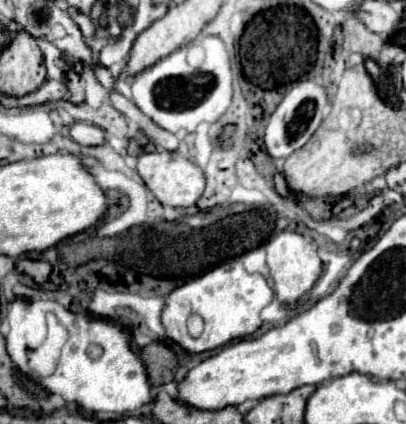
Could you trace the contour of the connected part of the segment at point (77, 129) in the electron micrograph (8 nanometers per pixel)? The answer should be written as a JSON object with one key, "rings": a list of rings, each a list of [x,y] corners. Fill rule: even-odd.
{"rings":[[[77,122],[71,128],[71,136],[75,142],[79,142],[83,146],[101,146],[105,142],[103,130],[93,124],[85,124],[85,122]]]}

